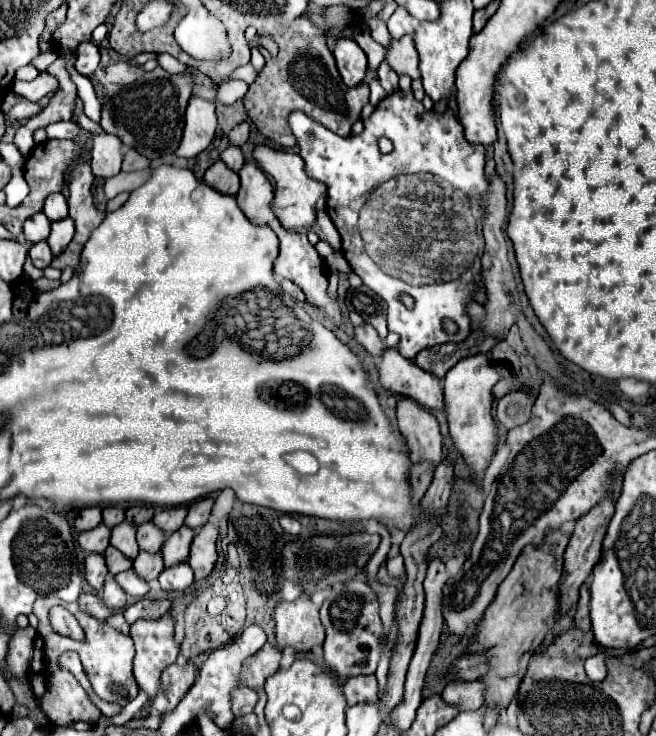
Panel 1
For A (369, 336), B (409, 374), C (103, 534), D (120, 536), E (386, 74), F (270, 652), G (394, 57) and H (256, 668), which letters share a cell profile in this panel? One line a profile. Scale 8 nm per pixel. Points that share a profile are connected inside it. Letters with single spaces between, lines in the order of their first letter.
A
B
C
D
E
F H
G

